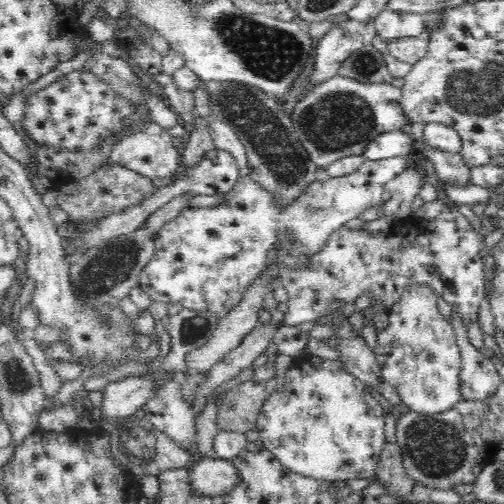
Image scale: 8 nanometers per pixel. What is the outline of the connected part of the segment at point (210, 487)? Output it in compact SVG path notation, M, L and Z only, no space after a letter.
M202 457L198 460L197 464L192 466L188 478L190 478L188 494L190 494L192 498L194 498L194 496L196 496L196 498L203 496L206 499L210 499L221 496L222 494L228 494L230 490L233 490L237 484L238 475L236 475L236 469L234 469L234 466L232 466L229 460Z

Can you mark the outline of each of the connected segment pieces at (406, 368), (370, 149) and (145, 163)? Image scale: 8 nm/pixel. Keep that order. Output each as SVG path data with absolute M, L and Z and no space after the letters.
M408 285L400 298L388 308L388 324L384 328L376 328L376 346L373 349L385 380L399 392L401 402L410 408L410 412L424 413L426 416L444 412L461 400L459 374L462 370L462 355L456 343L452 321L440 312L437 297L428 285Z
M392 130L379 134L369 142L362 156L365 161L382 160L399 154L408 154L413 144L412 136L401 130Z
M153 123L144 131L134 134L130 138L126 138L108 154L108 158L104 158L100 162L100 166L109 165L111 163L118 164L128 170L135 170L138 174L156 180L156 178L171 178L181 170L181 150L172 146L171 136L166 133L167 130L161 128L158 124Z

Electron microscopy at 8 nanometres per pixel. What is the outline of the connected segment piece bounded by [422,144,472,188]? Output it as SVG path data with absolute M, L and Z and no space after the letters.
M424 144L424 156L433 163L441 185L464 188L472 185L472 169L463 161L459 152L434 150Z

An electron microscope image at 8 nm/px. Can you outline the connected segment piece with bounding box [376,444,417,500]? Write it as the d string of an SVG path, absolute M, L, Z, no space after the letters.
M384 444L383 458L376 476L378 481L386 485L388 495L402 500L417 486L404 471L401 451L397 444Z

